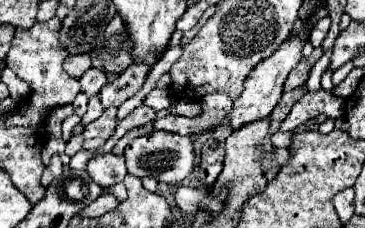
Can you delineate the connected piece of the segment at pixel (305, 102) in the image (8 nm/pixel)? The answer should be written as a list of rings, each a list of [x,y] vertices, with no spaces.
[[[320,89],[318,93],[306,93],[300,101],[294,103],[292,111],[288,113],[288,117],[280,123],[282,131],[292,131],[298,125],[306,123],[308,119],[318,117],[320,113],[328,115],[328,117],[340,117],[342,109],[344,109],[344,99],[332,97],[332,93],[326,93],[324,89]]]

